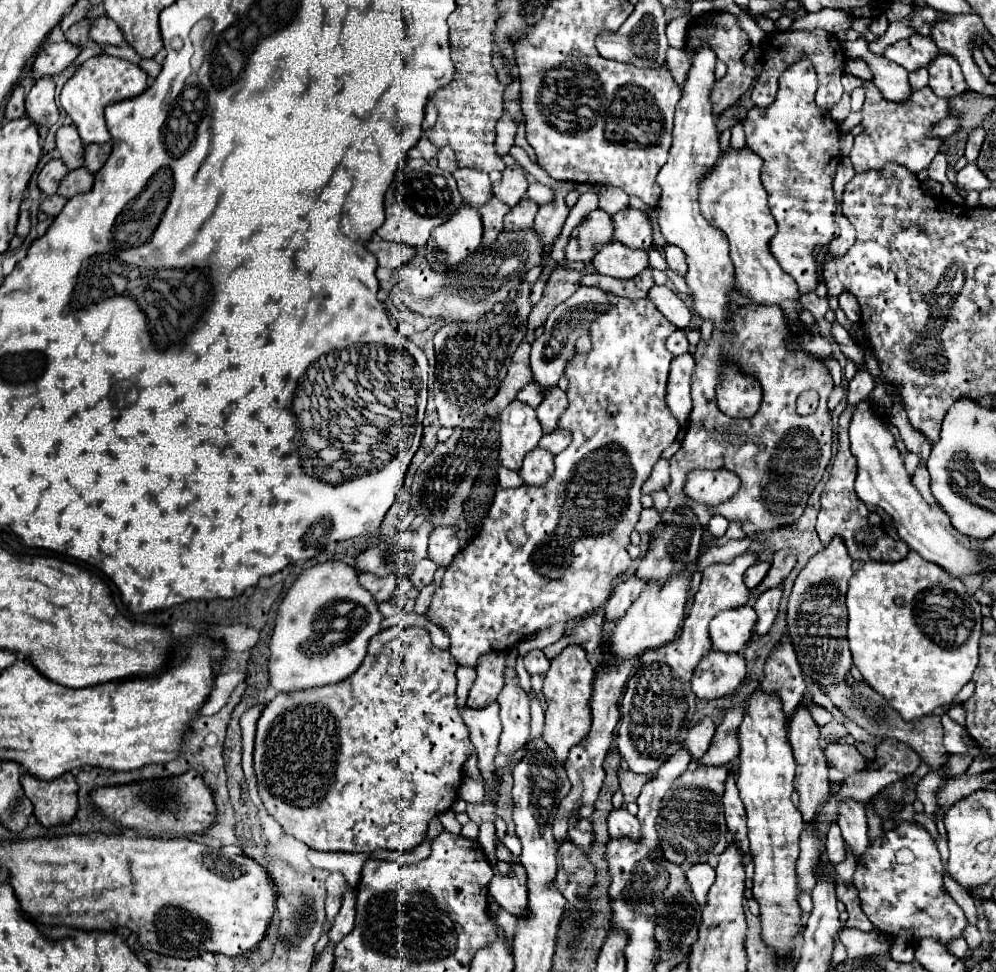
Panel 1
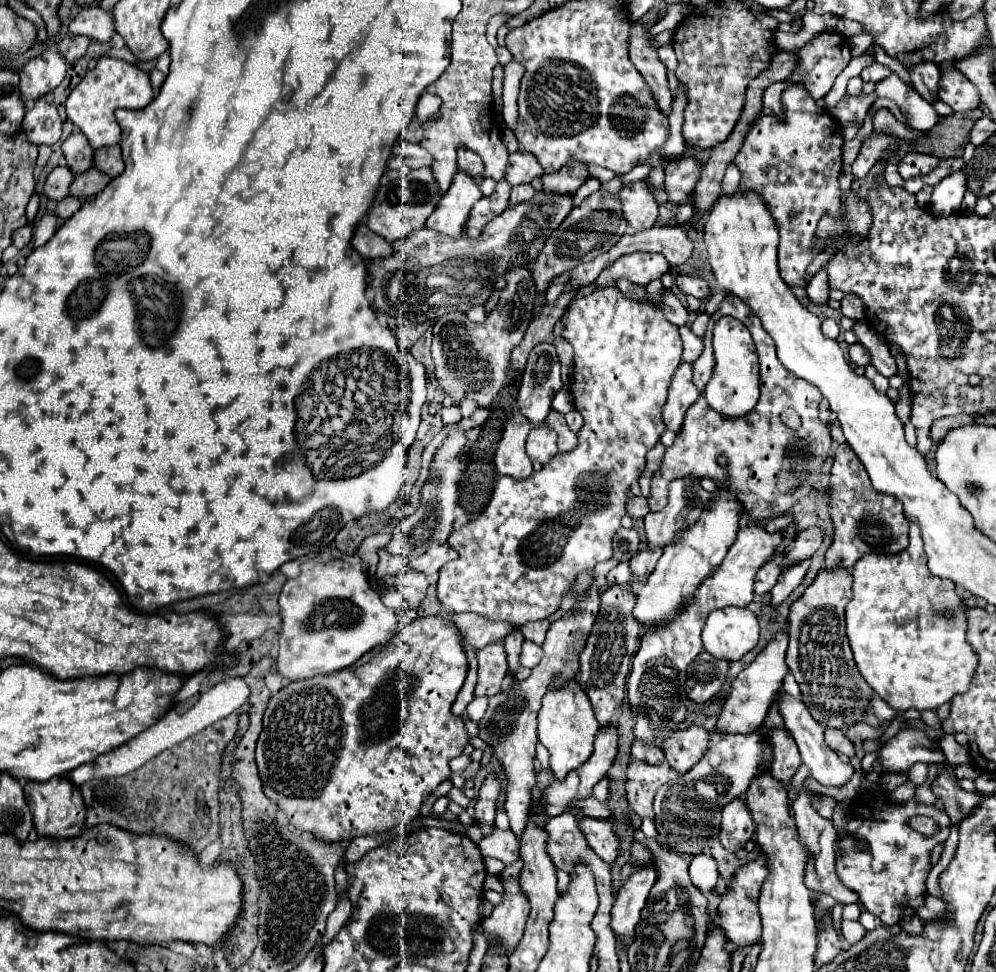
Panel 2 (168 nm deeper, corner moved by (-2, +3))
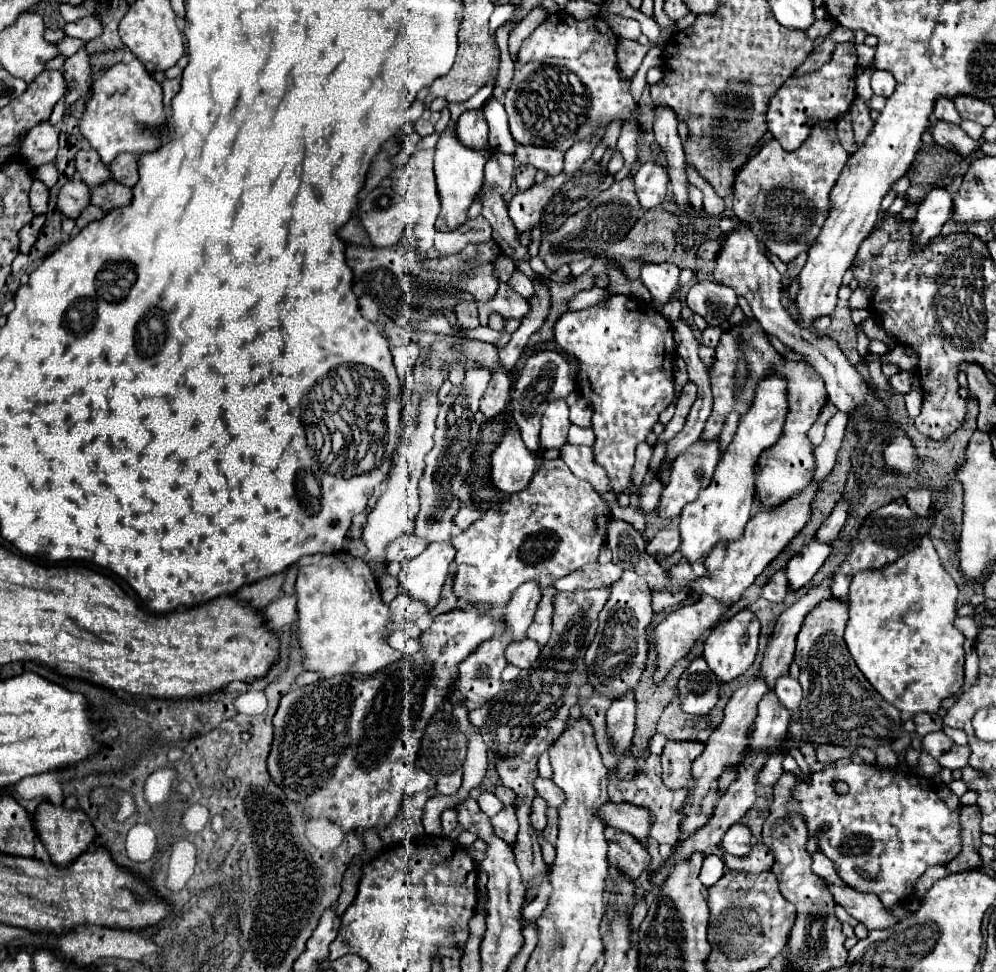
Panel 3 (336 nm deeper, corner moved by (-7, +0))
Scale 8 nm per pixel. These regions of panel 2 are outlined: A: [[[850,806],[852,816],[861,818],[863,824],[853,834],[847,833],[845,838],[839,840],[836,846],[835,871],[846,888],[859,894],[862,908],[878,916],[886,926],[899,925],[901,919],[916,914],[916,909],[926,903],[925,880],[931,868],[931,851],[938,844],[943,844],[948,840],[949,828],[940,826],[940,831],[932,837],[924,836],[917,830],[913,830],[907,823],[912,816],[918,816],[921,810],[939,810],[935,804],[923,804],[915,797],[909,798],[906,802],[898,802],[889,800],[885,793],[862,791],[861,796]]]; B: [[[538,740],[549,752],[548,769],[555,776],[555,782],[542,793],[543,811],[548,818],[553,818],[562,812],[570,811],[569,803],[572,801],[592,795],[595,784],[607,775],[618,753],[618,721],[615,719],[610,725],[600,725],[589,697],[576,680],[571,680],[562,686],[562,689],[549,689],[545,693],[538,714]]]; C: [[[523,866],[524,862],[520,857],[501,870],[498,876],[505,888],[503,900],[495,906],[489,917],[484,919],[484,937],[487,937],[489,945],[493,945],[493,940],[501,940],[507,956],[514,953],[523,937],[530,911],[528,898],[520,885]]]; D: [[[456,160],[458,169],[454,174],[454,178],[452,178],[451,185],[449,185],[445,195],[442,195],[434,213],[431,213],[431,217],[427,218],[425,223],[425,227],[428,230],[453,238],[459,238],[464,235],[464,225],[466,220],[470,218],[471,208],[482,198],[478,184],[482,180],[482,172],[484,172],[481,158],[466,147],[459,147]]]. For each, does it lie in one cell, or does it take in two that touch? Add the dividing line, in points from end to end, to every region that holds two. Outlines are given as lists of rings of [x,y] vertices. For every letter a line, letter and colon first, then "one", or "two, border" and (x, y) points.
A: one
B: two, border (600, 725), (594, 736), (592, 752), (587, 759), (561, 780), (555, 779)
C: one
D: two, border (457, 169), (466, 171), (478, 182)

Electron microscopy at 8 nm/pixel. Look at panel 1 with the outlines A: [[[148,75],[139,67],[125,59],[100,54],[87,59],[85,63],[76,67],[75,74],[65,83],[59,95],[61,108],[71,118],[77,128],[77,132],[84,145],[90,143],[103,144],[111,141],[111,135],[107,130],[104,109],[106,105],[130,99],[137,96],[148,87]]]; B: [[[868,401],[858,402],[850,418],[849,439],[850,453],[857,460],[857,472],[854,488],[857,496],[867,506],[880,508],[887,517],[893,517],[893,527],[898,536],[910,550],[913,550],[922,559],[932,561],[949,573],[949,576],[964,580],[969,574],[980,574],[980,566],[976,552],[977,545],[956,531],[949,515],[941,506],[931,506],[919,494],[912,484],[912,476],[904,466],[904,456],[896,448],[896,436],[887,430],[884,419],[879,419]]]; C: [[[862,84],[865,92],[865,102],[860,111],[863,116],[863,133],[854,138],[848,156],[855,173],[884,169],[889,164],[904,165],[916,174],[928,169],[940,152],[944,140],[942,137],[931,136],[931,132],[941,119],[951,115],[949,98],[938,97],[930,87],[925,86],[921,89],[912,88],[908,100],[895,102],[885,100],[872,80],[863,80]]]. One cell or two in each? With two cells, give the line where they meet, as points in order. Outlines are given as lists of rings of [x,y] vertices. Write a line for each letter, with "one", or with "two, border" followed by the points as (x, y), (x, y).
A: one
B: one
C: one

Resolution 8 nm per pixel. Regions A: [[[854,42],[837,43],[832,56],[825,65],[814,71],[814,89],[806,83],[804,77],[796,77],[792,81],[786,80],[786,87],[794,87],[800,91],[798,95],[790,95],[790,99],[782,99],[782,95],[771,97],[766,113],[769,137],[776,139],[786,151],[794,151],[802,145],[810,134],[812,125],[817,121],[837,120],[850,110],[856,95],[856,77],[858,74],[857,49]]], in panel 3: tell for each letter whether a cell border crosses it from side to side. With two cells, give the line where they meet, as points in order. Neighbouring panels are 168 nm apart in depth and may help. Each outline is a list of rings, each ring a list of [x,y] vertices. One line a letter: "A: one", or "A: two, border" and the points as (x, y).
A: one

